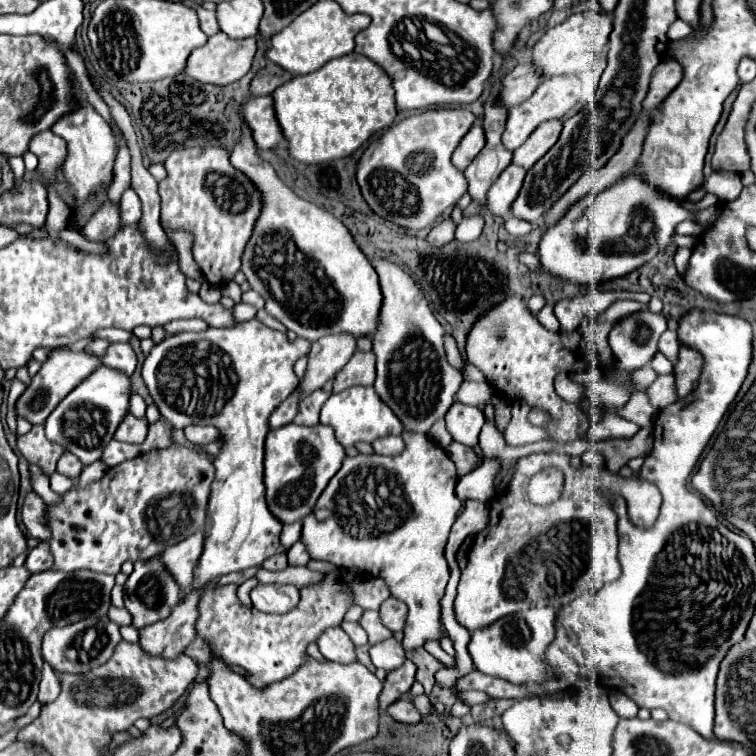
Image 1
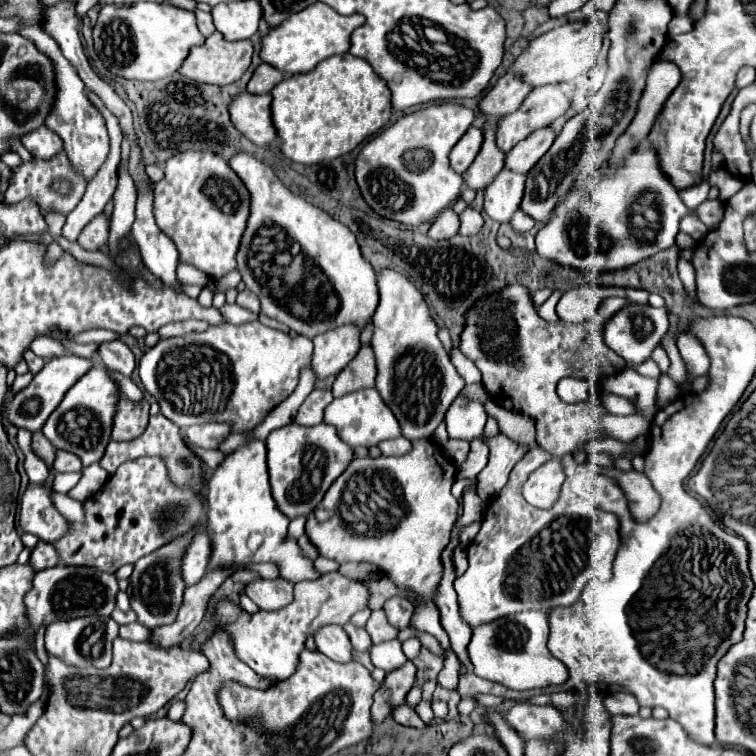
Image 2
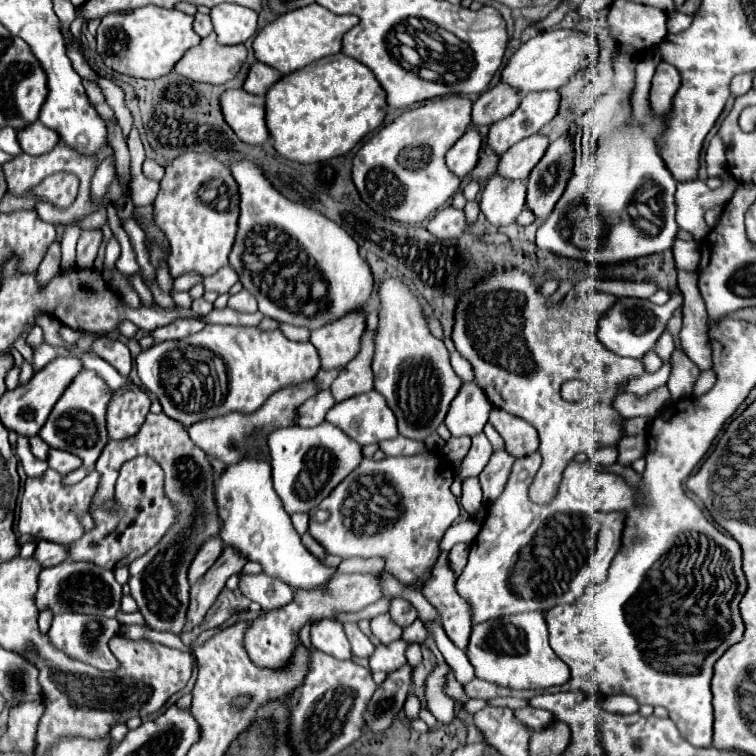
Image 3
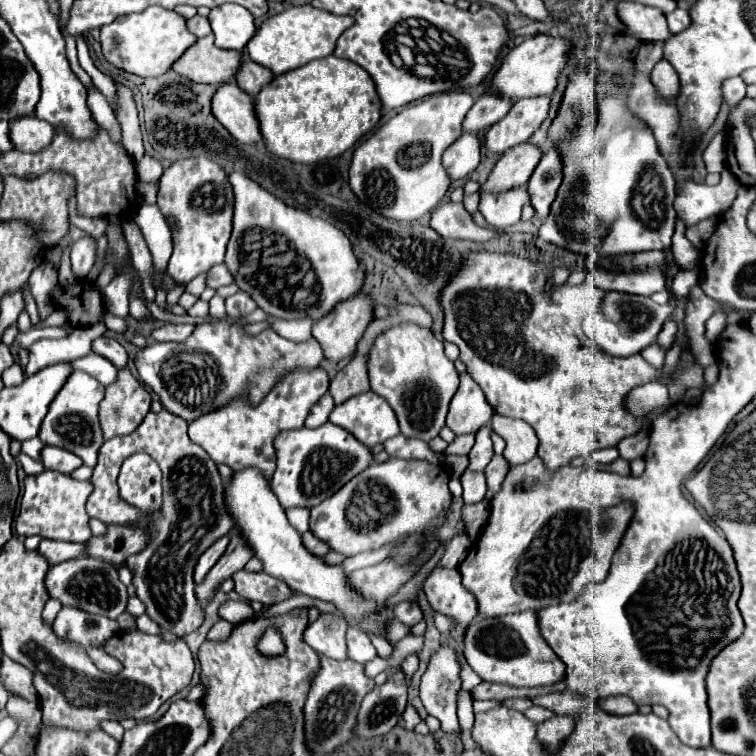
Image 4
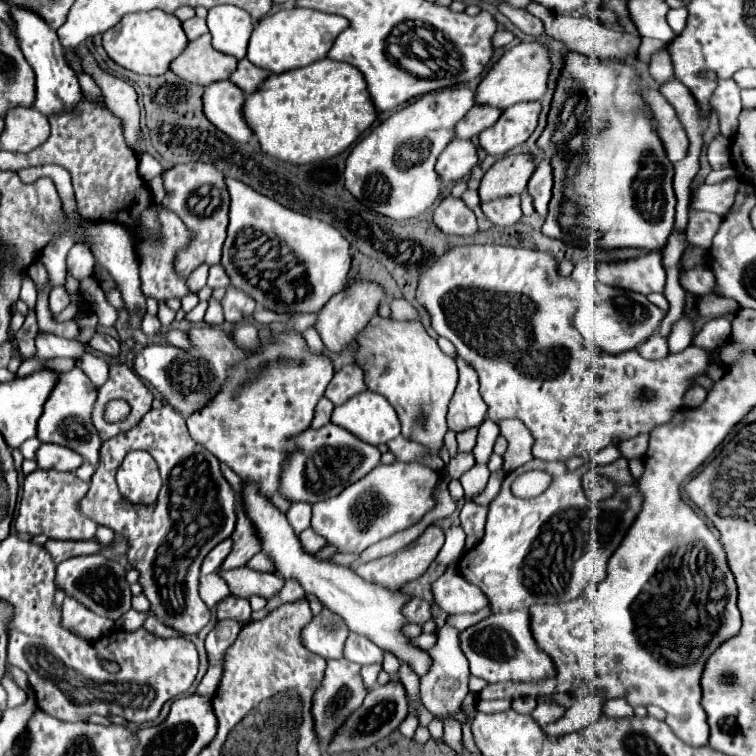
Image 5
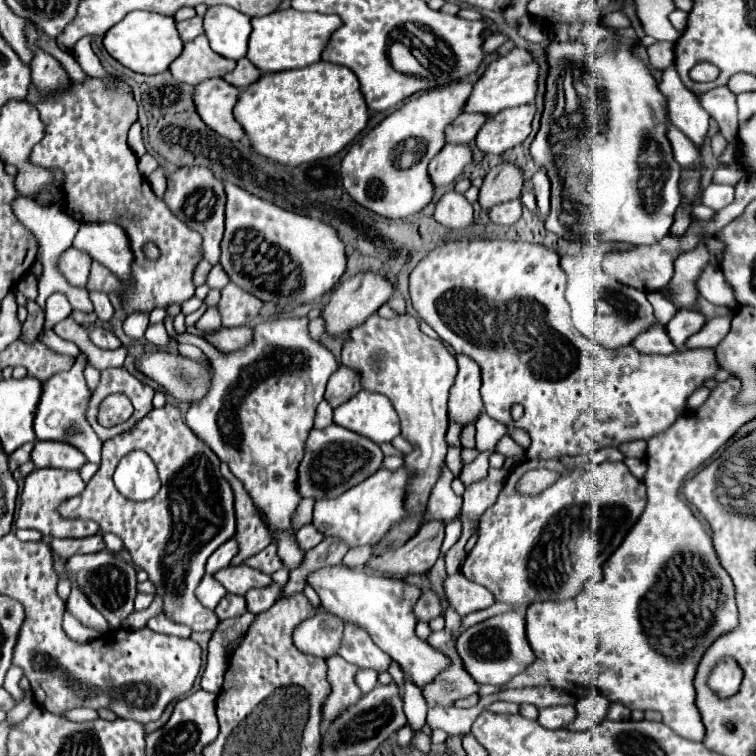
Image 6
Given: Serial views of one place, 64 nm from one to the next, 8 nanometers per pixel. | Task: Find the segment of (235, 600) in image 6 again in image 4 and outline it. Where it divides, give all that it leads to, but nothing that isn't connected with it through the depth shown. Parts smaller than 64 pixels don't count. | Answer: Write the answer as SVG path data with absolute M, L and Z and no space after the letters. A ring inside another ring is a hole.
M232 600L224 602L218 612L220 612L220 616L222 616L224 620L228 620L230 624L240 624L240 622L252 620L252 616L254 616L254 610L250 608L248 602L232 602Z

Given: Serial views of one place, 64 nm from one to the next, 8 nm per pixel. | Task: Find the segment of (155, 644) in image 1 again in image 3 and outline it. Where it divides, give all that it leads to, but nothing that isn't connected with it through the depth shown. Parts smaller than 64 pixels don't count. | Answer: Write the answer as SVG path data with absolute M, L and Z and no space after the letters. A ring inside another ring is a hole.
M222 552L220 560L216 560L216 564L194 586L190 586L190 606L186 612L186 624L180 634L190 632L194 626L198 626L202 622L208 608L214 604L216 596L226 586L226 580L232 574L242 572L244 564L246 562L240 560L240 556L236 556L236 552Z

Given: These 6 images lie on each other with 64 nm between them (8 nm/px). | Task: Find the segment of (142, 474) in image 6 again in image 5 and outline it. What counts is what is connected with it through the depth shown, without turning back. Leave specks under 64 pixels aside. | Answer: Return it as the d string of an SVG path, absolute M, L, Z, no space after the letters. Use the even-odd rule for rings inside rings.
M142 450L130 452L124 458L116 474L116 480L122 496L128 502L148 506L158 500L160 472L158 472L158 464L148 452L142 452Z

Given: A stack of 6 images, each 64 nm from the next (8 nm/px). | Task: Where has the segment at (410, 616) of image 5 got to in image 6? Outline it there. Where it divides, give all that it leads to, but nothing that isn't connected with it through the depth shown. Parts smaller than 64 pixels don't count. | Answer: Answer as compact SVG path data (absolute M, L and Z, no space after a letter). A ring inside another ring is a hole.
M430 590L424 592L424 594L418 598L418 602L414 604L414 608L412 608L416 620L420 620L420 622L430 622L432 618L440 616L440 610L442 610L440 602L442 602L440 596L436 596L434 592L430 592Z

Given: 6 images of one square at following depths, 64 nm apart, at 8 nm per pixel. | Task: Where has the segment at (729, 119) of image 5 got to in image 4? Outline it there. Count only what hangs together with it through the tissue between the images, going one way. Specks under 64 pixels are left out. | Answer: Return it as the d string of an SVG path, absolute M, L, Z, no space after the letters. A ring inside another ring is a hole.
M736 76L736 78L730 78L724 82L724 102L734 108L742 98L746 96L746 82Z

